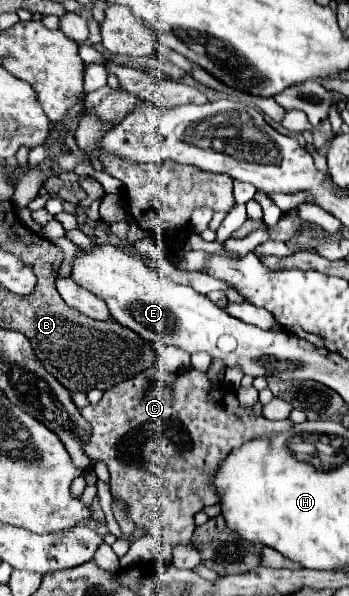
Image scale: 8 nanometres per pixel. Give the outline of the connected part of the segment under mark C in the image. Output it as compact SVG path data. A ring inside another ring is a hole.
M192 367L180 375L164 377L150 377L148 371L138 373L136 377L104 391L104 397L96 405L86 405L80 413L92 425L92 439L86 445L86 453L108 467L112 495L128 503L128 515L136 527L144 527L150 535L160 539L160 555L166 563L172 561L174 545L192 545L190 537L196 527L194 515L206 505L218 503L220 493L212 485L212 477L216 475L220 461L248 439L270 439L272 435L294 427L290 419L270 421L266 417L256 417L252 409L244 409L234 395L222 395L204 373L198 373Z

